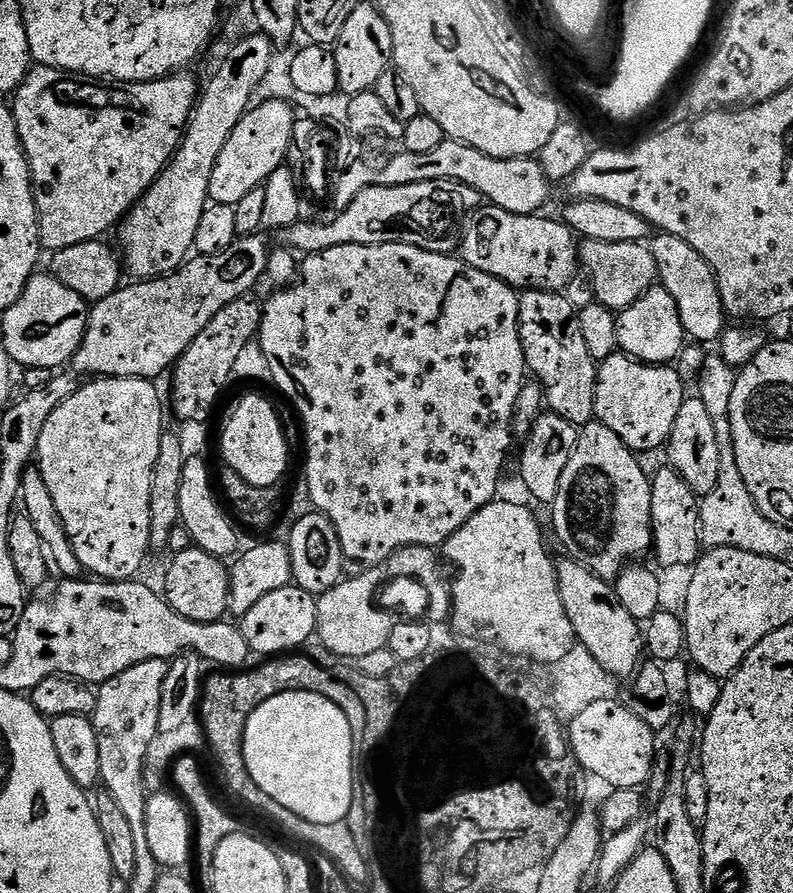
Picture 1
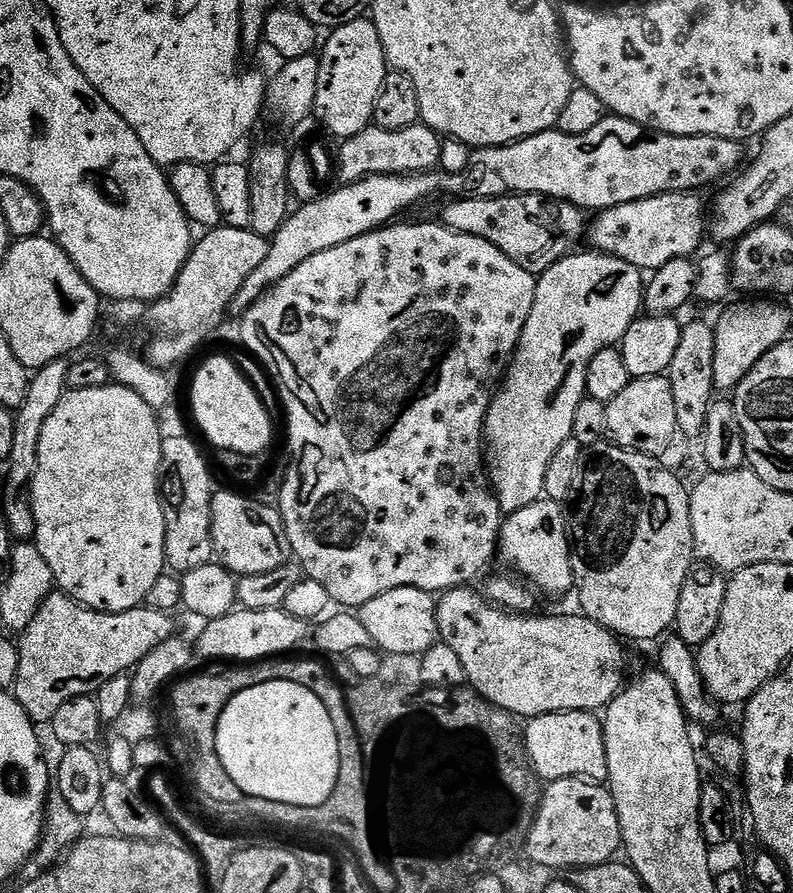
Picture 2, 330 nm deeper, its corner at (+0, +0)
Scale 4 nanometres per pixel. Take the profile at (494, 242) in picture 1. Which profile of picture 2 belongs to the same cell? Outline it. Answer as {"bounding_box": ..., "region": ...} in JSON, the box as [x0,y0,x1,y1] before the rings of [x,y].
{"bounding_box":[587,192,706,270],"region":[[[667,192],[605,208],[593,224],[591,221],[587,225],[587,247],[622,258],[622,262],[641,270],[655,270],[666,266],[666,262],[695,257],[704,236],[706,240],[706,200],[704,204],[700,196],[696,192]]]}

